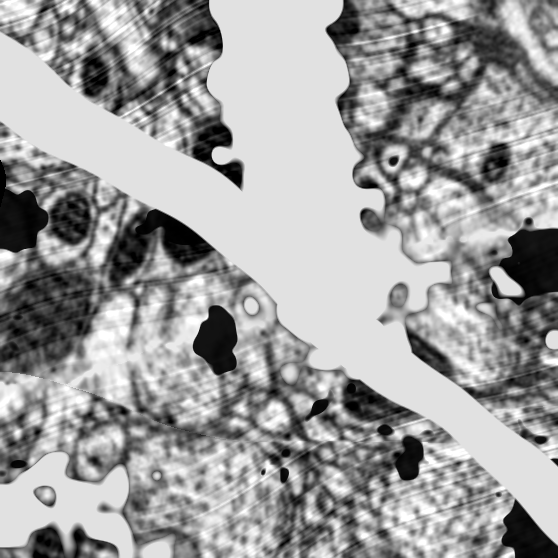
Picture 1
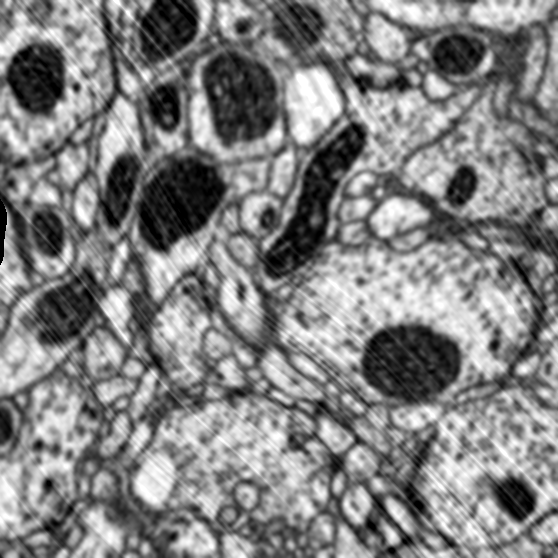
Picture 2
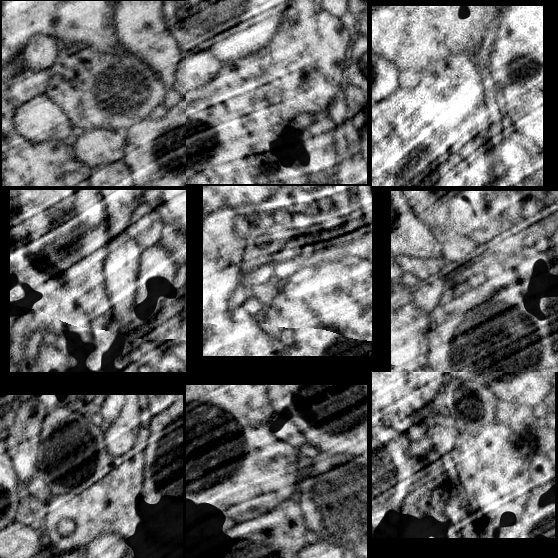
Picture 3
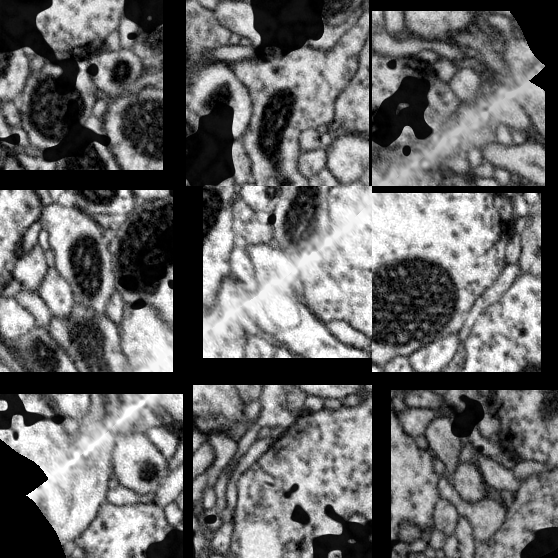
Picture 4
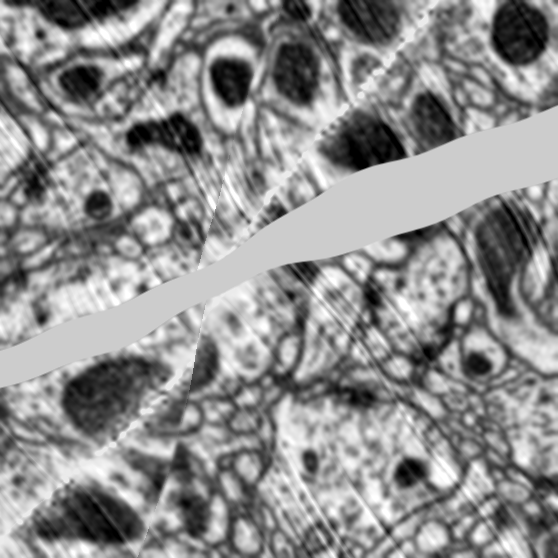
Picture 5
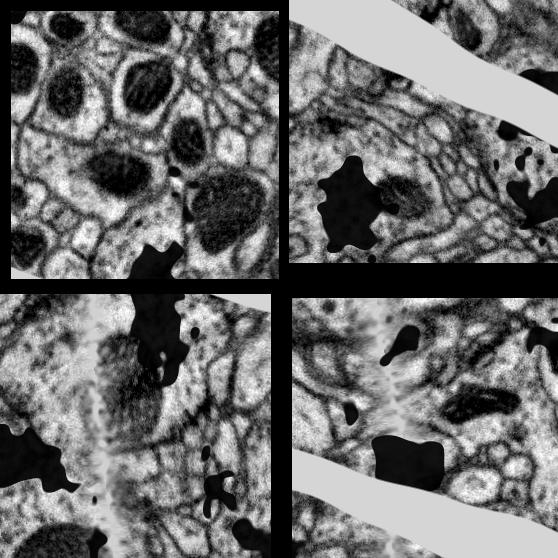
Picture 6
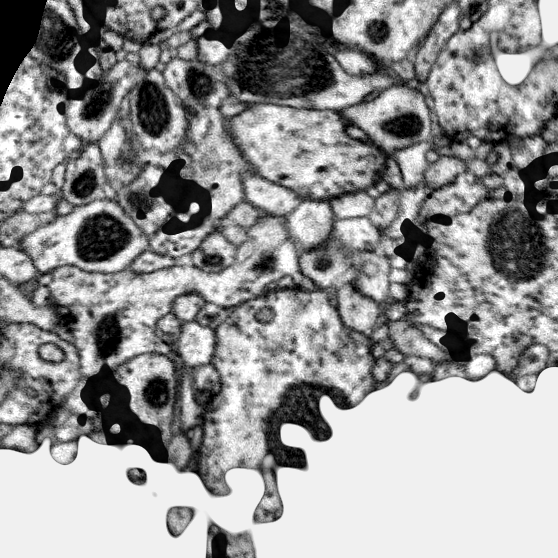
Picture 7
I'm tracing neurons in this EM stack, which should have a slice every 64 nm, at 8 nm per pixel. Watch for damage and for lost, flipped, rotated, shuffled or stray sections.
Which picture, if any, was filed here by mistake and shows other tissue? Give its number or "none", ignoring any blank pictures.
3

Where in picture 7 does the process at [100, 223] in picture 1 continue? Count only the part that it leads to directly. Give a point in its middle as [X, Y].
[212, 46]

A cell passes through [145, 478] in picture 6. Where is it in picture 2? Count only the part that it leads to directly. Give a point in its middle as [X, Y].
[409, 418]

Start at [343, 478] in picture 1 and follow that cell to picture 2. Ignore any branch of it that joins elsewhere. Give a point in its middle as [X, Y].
[358, 463]

